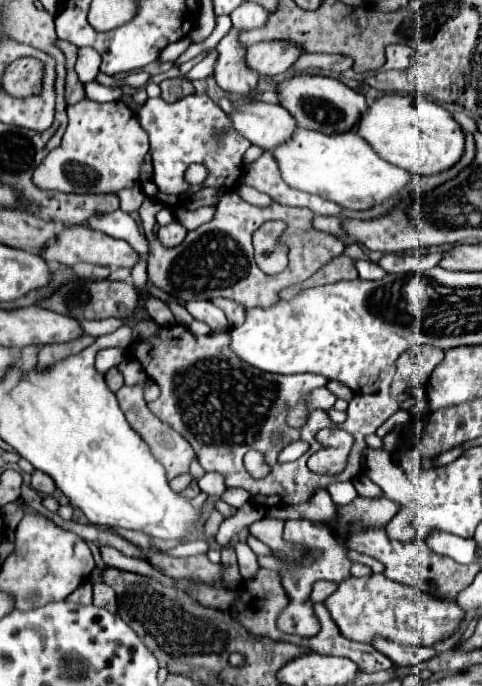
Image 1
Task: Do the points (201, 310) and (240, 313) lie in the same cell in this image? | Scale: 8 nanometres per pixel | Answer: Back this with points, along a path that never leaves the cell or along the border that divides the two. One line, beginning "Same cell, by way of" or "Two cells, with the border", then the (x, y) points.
Two cells, with the border (213, 301), (213, 303), (216, 306), (218, 306), (218, 308), (221, 308), (224, 311), (224, 314), (226, 314), (226, 318), (228, 319), (231, 328)

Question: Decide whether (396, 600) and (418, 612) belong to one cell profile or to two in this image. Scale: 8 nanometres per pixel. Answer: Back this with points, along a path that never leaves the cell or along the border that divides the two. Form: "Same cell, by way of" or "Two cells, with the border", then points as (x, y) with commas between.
Same cell, by way of (409, 609)

